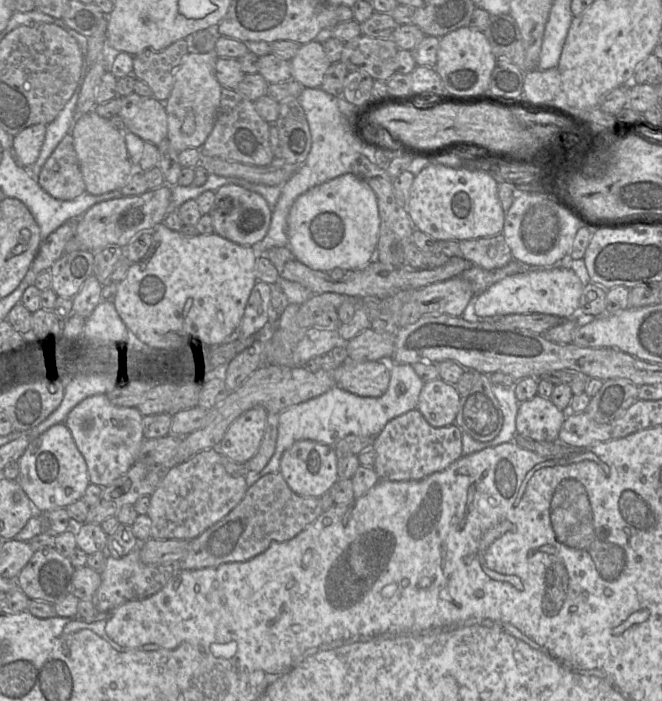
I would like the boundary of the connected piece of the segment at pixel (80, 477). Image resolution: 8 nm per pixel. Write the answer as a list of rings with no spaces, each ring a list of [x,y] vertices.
[[[65,423],[50,427],[32,440],[18,460],[18,483],[35,504],[35,513],[65,508],[81,499],[90,484],[86,461]]]

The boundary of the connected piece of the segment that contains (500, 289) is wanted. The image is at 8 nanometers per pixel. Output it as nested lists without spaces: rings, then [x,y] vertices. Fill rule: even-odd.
[[[564,266],[528,269],[507,276],[482,293],[476,294],[475,311],[480,318],[509,314],[542,313],[562,319],[574,318],[579,311],[579,301],[584,285],[577,273]]]

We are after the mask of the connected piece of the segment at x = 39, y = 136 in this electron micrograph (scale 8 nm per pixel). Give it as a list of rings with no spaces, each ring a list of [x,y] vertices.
[[[36,124],[25,128],[12,138],[16,161],[23,167],[31,167],[39,157],[45,140],[47,125]]]

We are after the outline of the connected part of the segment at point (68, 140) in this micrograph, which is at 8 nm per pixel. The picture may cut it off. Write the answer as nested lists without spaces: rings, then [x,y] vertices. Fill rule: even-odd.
[[[71,131],[45,162],[38,183],[50,196],[64,201],[73,200],[86,192]]]

